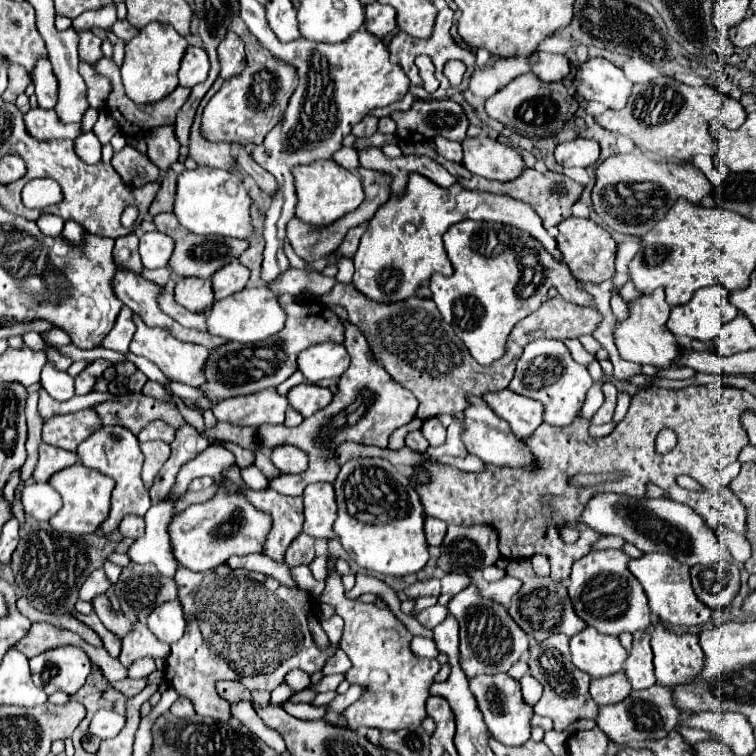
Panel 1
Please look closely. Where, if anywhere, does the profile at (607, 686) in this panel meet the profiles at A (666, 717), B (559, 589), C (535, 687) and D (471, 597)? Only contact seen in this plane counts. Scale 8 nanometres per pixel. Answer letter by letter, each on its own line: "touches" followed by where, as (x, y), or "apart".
A: touches (618, 701)
B: apart
C: apart
D: apart

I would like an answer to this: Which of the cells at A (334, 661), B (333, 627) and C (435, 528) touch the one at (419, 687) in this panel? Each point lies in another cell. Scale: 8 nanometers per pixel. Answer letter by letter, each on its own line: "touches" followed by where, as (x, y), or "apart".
A: touches (347, 657)
B: touches (343, 627)
C: apart

